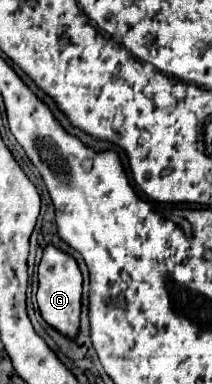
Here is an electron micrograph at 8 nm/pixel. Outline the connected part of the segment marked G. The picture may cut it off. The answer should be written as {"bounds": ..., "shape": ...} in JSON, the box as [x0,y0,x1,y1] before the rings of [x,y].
{"bounds":[37,244,81,338],"shape":[[[47,244],[43,248],[41,264],[39,264],[39,290],[37,290],[37,306],[47,324],[57,328],[61,334],[75,338],[79,330],[79,314],[81,314],[81,270],[77,260],[63,252],[61,248]]]}

